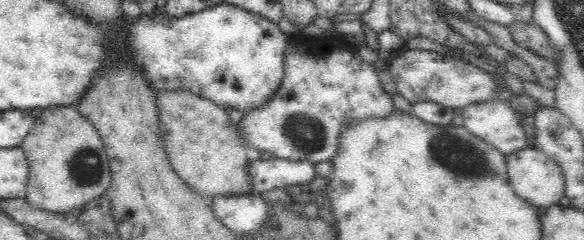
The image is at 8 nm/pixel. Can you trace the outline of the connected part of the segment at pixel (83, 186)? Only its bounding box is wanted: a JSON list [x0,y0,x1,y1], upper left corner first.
[20,106,111,215]

